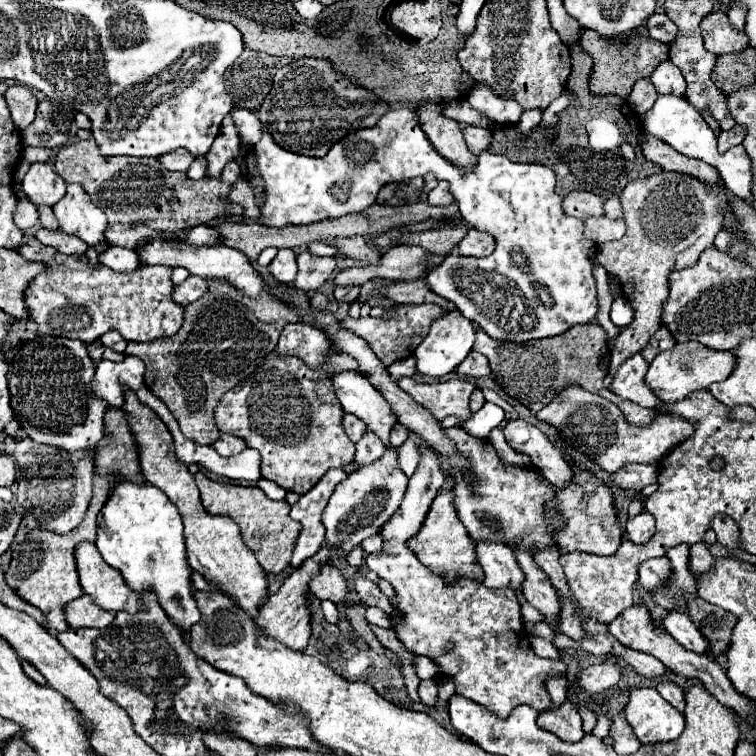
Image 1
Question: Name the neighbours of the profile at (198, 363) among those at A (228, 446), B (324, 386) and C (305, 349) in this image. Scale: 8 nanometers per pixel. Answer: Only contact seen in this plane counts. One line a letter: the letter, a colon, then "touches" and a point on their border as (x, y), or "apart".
A: touches (216, 439)
B: touches (234, 387)
C: touches (281, 332)

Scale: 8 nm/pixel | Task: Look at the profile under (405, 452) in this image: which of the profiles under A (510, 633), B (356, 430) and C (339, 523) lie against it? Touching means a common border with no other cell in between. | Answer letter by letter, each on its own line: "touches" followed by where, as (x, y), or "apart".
A: touches (419, 460)
B: apart
C: touches (399, 465)

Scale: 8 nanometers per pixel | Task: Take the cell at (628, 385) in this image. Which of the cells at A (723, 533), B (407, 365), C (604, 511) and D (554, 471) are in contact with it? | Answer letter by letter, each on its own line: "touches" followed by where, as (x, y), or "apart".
A: apart
B: apart
C: apart
D: apart

